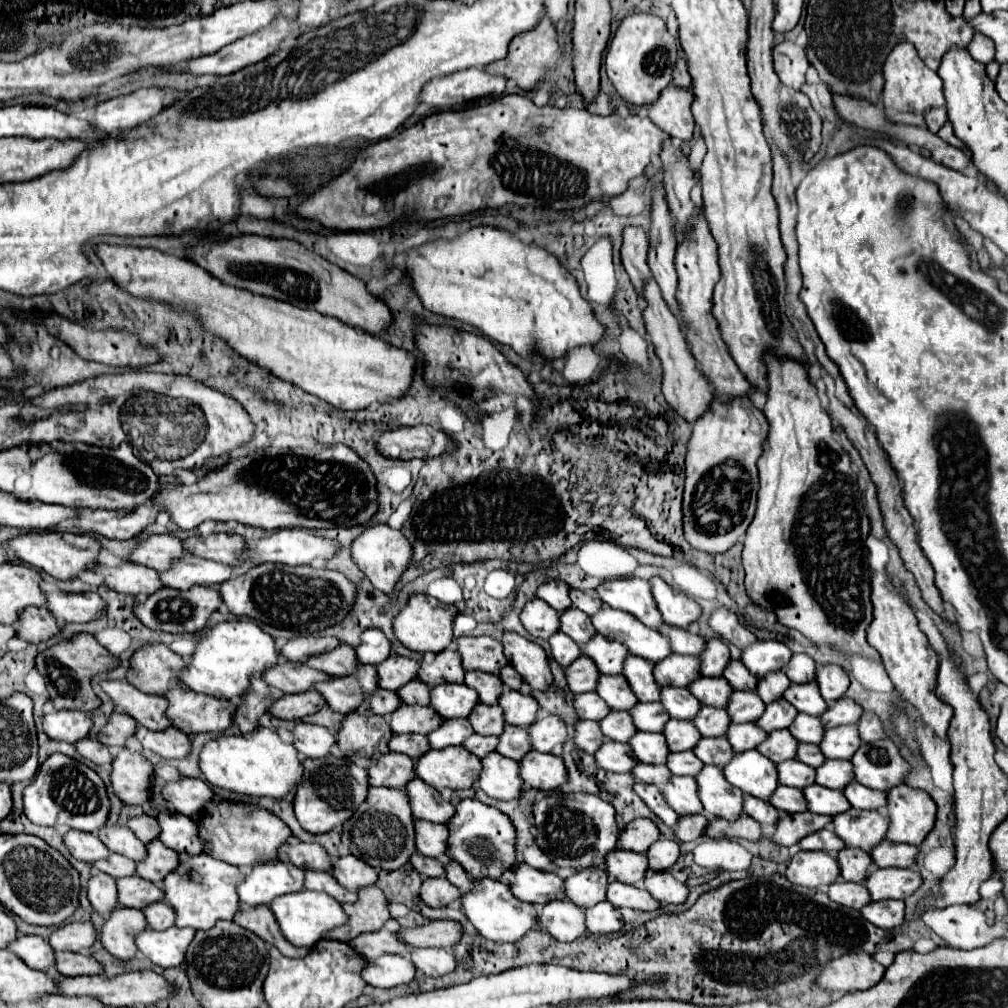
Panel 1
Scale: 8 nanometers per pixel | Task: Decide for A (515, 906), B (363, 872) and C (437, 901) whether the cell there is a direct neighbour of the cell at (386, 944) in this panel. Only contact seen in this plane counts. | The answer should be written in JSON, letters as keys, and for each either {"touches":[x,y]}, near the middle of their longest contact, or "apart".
{"A":"apart","B":"apart","C":"apart"}

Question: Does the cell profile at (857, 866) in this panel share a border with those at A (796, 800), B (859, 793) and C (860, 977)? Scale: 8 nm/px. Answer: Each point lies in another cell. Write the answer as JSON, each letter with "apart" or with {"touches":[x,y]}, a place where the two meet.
{"A":"apart","B":"apart","C":"apart"}

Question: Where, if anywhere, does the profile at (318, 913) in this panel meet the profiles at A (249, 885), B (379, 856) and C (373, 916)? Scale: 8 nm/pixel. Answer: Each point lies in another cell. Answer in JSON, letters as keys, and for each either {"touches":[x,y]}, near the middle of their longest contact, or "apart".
{"A":{"touches":[284,894]},"B":"apart","C":{"touches":[339,927]}}

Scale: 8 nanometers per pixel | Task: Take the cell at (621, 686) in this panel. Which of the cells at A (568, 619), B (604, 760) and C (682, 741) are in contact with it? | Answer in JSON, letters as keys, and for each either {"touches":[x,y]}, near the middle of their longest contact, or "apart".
{"A":"apart","B":"apart","C":"apart"}

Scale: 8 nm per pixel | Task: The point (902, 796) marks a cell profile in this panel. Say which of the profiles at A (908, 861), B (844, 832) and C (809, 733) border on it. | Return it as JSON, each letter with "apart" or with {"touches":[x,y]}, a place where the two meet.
{"A":{"touches":[901,842]},"B":{"touches":[887,824]},"C":"apart"}

